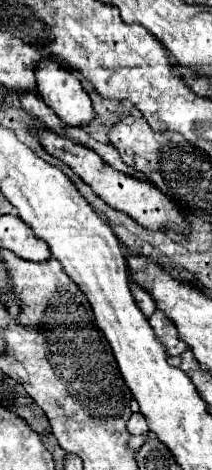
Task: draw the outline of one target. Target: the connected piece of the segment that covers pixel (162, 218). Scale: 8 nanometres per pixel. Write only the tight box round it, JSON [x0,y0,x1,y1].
[33,125,189,233]

